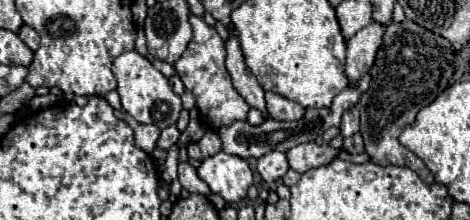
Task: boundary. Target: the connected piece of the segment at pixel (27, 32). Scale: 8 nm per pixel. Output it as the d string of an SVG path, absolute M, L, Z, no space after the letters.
M23 25L23 27L19 29L19 37L25 41L25 45L27 45L31 51L37 51L37 49L39 49L39 35L37 35L35 29Z

